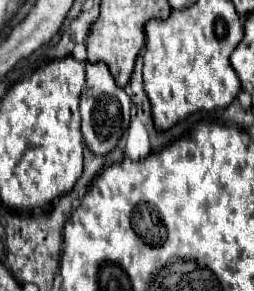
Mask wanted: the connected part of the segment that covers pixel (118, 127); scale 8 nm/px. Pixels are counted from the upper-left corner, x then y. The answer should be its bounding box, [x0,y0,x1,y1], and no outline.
[80,62,130,154]

